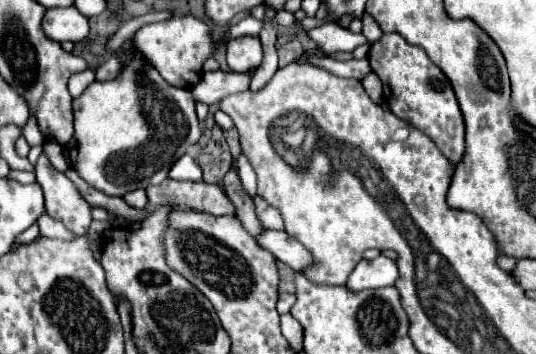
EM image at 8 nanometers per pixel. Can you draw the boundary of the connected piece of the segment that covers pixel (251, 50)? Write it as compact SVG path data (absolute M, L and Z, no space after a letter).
M248 35L230 39L226 45L226 61L232 71L256 69L262 61L262 44L259 37Z

